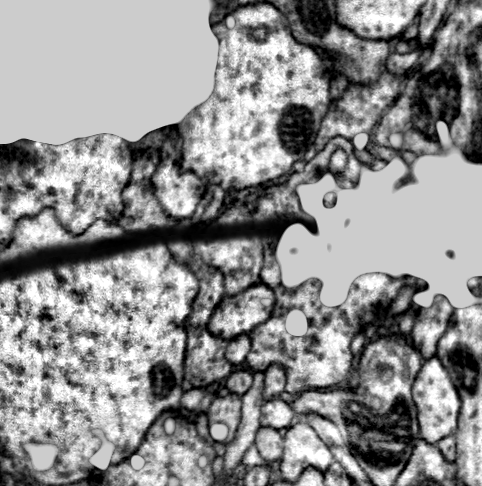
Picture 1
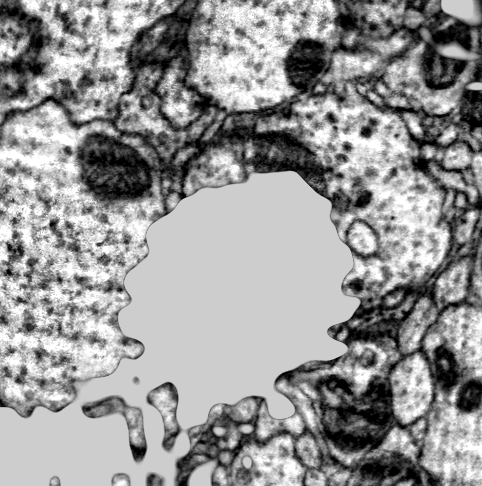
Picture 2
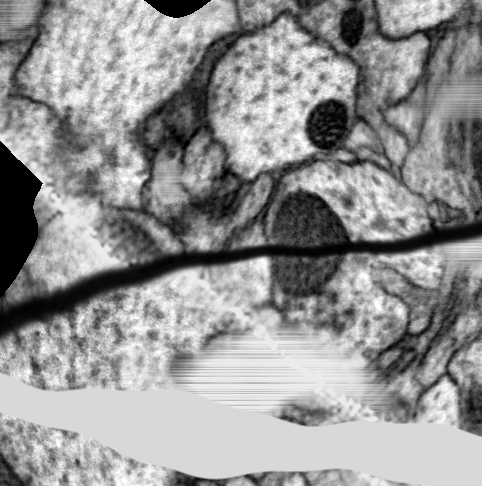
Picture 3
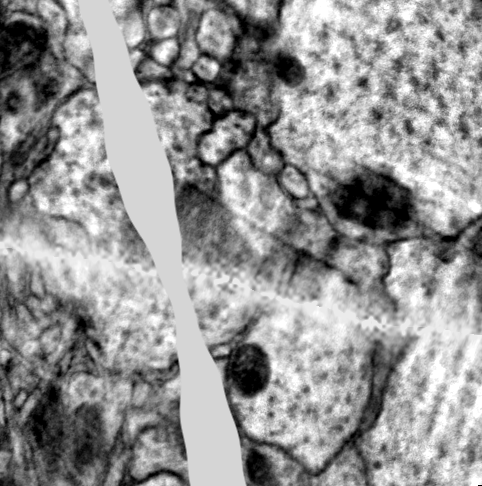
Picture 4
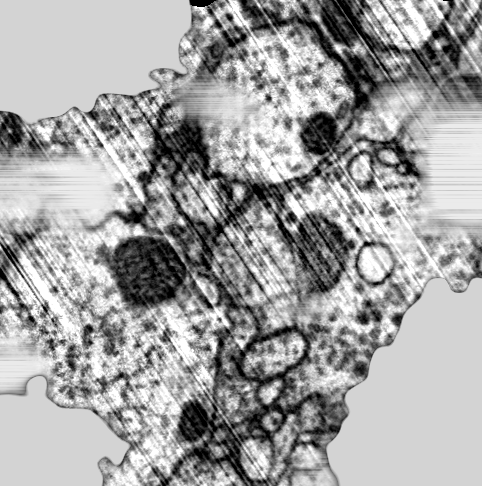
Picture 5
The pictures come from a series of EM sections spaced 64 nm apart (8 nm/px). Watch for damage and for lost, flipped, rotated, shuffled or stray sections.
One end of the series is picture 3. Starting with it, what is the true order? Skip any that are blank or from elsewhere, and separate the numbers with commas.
3, 4, 2, 1, 5

